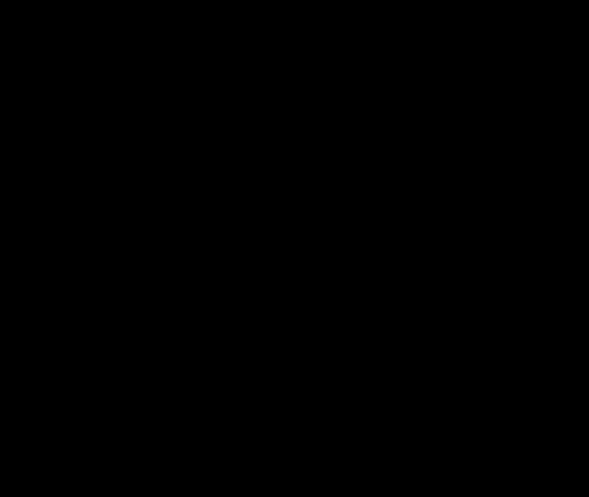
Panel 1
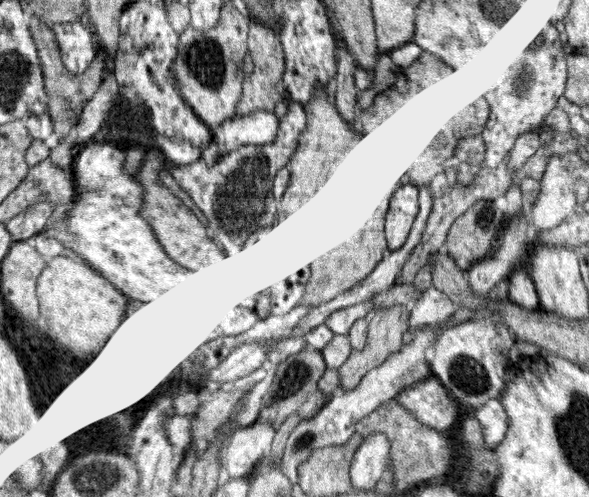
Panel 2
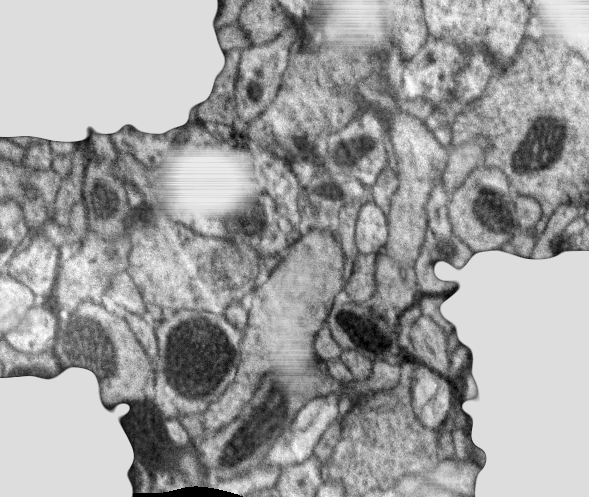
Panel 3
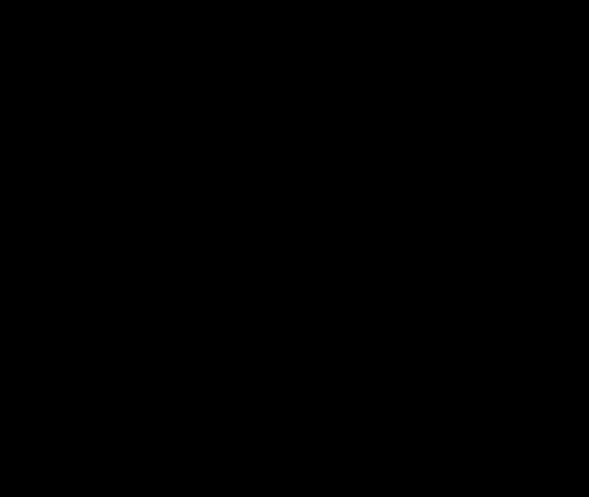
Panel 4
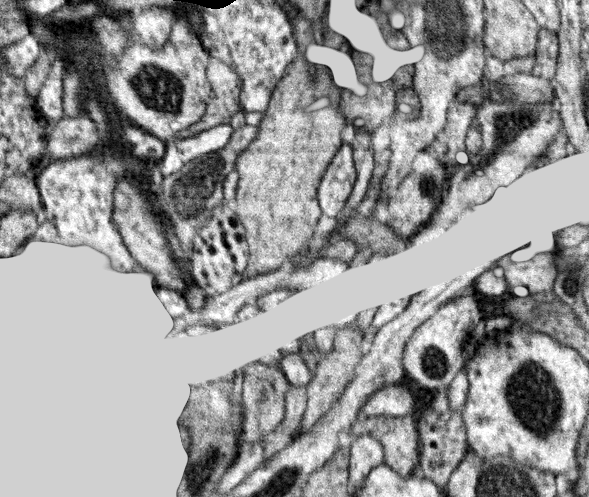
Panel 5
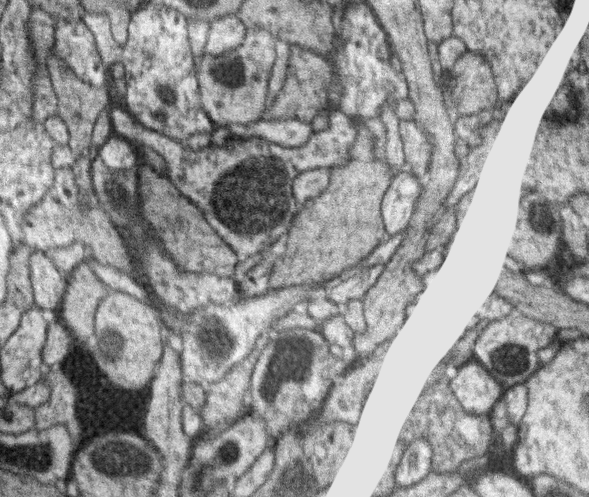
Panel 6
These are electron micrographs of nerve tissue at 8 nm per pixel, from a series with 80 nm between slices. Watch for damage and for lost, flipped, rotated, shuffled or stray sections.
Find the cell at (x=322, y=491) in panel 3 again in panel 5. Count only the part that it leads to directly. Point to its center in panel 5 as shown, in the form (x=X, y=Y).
(x=366, y=454)

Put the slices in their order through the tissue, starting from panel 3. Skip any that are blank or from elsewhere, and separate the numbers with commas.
3, 6, 2, 5

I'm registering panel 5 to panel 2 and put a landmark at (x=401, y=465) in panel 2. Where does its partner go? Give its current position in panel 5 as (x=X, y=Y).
(x=388, y=469)

